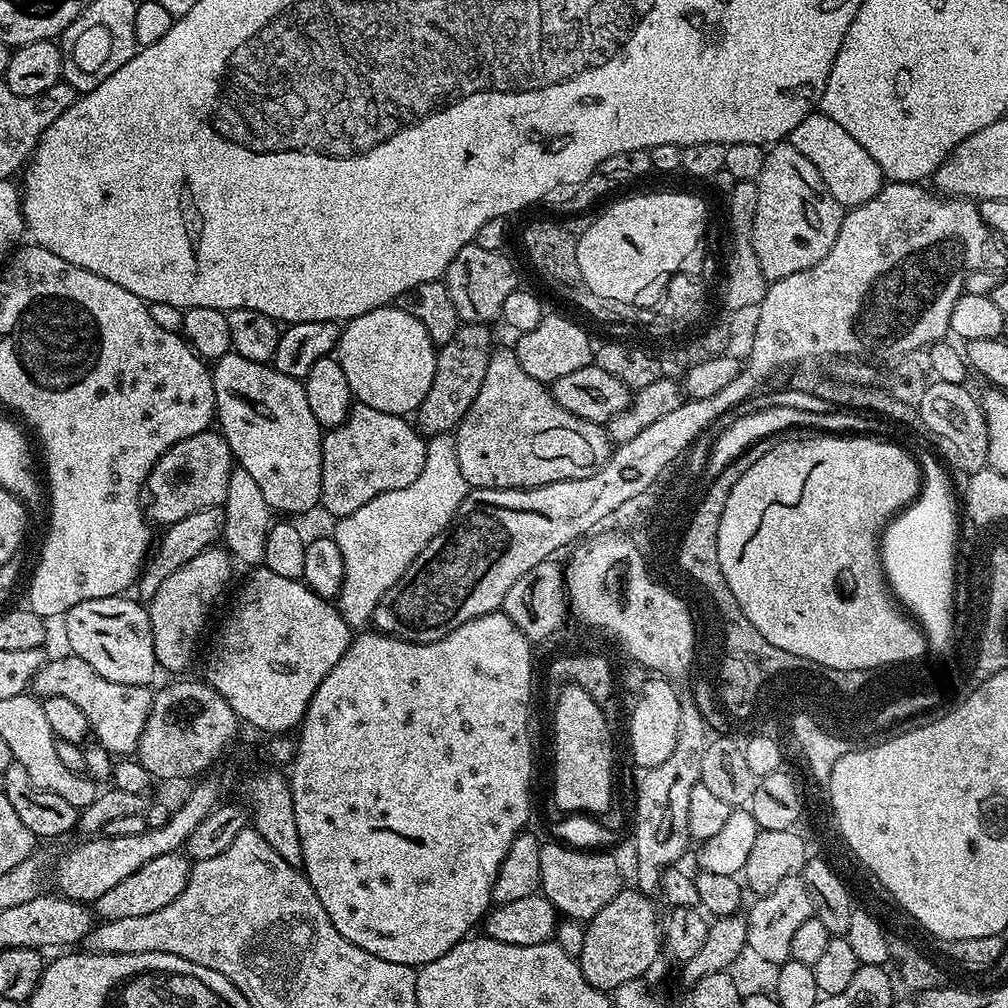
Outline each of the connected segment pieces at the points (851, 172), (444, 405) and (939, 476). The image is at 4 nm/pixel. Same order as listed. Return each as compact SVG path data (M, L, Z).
M819 110L812 111L798 122L798 126L794 126L790 142L798 154L814 162L818 174L822 174L822 182L826 182L826 190L830 190L830 194L834 194L836 201L845 209L851 210L870 202L870 198L877 196L886 183L878 162L874 162L874 158L870 158L870 154L866 154L866 150L862 150L862 146L858 146L858 142L854 142L854 138L850 138L838 122L834 122L834 118Z
M461 323L450 342L439 345L436 353L434 382L430 382L430 392L414 413L414 423L425 437L443 436L451 433L470 410L482 378L486 378L486 366L494 351L493 329L487 324Z
M908 450L908 464L916 468L918 495L886 522L880 538L880 551L884 574L895 599L918 621L927 643L933 649L938 649L941 641L950 638L950 624L944 624L942 602L946 606L954 606L958 575L958 508L956 512L956 504L952 501L952 484L948 481L949 473L942 467L941 461L935 455L932 456L918 450Z

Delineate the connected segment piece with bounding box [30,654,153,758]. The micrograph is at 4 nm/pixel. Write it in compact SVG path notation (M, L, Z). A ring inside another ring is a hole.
M65 654L57 660L45 659L30 688L40 698L57 696L74 702L74 706L86 714L91 735L107 752L120 758L135 753L152 705L153 693L145 685L126 686L122 682L110 682L110 678L102 678L90 662L82 662L82 658Z

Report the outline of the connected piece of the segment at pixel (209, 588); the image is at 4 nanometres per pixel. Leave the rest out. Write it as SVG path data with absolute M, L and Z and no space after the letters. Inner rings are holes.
M223 547L208 548L202 554L190 558L186 566L174 570L170 578L158 586L158 590L150 597L147 605L152 641L157 665L172 674L180 674L192 660L192 651L196 648L196 639L212 612L212 607L220 600L228 579L232 576L234 560Z

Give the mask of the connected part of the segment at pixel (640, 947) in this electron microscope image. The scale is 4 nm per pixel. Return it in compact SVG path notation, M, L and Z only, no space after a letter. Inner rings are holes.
M625 886L613 900L602 906L602 910L598 910L598 914L594 914L592 921L584 928L585 941L578 963L590 986L594 986L602 993L611 993L626 982L641 979L647 973L649 966L657 960L659 952L656 951L659 949L661 951L662 948L662 932L658 927L658 916L656 920L656 908L652 905L652 899L651 895L635 887Z

